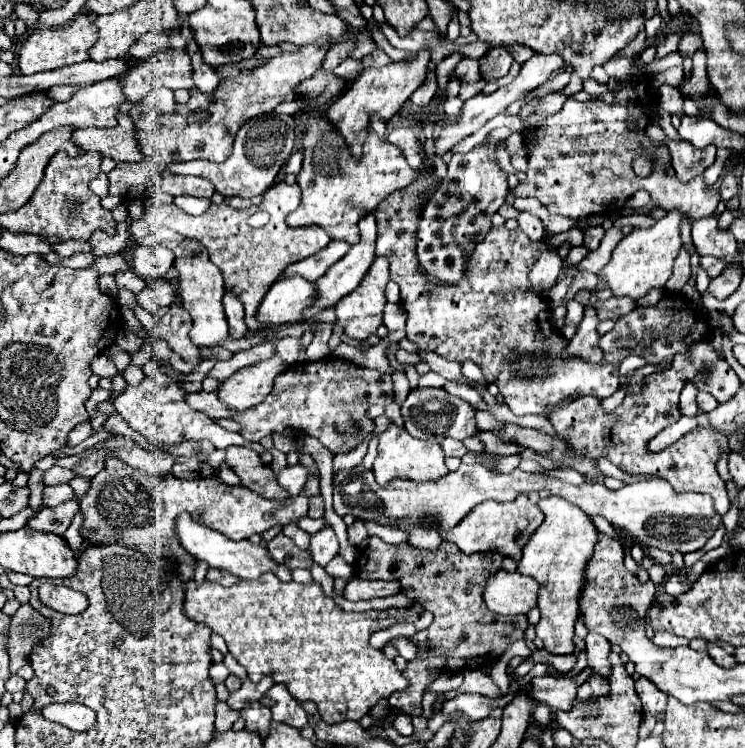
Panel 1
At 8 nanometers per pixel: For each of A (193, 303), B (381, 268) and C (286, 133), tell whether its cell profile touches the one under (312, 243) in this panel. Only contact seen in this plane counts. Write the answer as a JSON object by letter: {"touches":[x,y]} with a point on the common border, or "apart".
{"A":{"touches":[208,256]},"B":"apart","C":{"touches":[270,186]}}

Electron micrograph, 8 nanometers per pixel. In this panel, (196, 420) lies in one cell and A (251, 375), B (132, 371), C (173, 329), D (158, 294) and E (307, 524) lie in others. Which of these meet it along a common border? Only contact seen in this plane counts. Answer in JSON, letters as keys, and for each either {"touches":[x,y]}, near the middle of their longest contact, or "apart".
{"A":"apart","B":{"touches":[137,384]},"C":"apart","D":"apart","E":"apart"}

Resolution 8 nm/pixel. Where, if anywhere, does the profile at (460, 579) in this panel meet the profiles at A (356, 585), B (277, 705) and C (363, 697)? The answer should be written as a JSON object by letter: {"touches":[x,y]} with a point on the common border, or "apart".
{"A":{"touches":[394,580]},"B":"apart","C":{"touches":[401,689]}}

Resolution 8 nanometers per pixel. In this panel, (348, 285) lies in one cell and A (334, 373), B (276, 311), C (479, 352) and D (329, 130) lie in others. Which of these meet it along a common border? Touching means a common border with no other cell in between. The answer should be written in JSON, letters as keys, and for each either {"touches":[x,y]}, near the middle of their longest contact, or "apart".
{"A":"apart","B":{"touches":[311,303]},"C":{"touches":[376,233]},"D":{"touches":[358,227]}}

